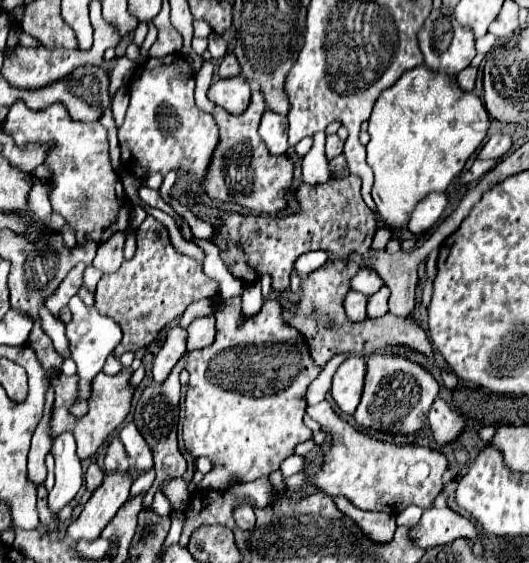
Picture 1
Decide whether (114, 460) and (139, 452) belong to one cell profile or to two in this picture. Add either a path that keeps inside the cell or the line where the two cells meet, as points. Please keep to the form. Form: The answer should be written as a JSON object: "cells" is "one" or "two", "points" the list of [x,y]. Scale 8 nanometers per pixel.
{"cells":"two","points":[[116,434],[121,438],[125,451],[127,452],[127,455],[130,457],[131,469]]}

